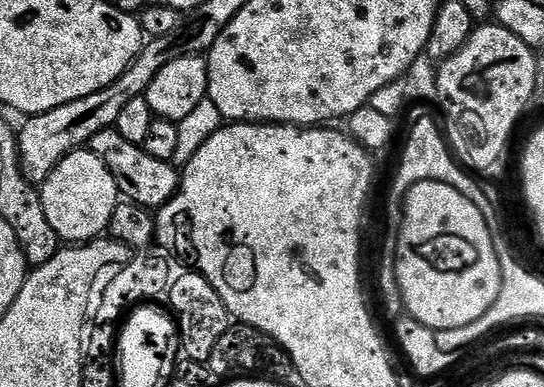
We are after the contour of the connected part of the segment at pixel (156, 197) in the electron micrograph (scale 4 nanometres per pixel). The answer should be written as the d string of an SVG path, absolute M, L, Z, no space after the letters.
M115 128L100 131L100 135L92 135L88 148L106 164L108 171L112 171L118 192L127 202L157 211L167 205L178 191L179 170L171 162L152 159L145 147L128 143L128 139L124 139L124 135L120 135Z

